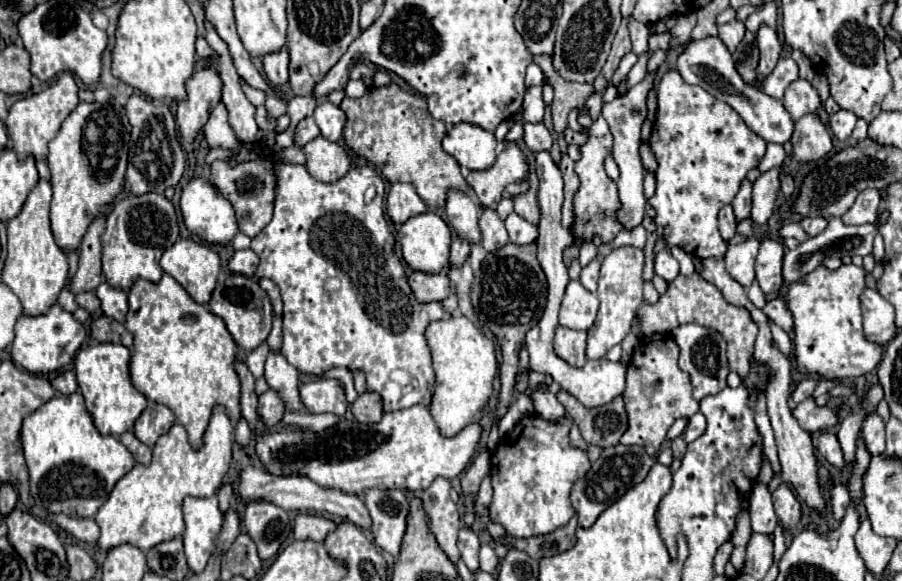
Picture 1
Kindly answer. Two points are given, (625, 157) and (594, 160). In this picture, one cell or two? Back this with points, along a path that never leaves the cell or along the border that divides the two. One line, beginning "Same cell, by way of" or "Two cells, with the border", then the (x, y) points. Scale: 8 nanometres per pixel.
Two cells, with the border (601, 114), (604, 116), (604, 119), (608, 122), (608, 127), (610, 128), (610, 131), (613, 135), (613, 147), (611, 153)

